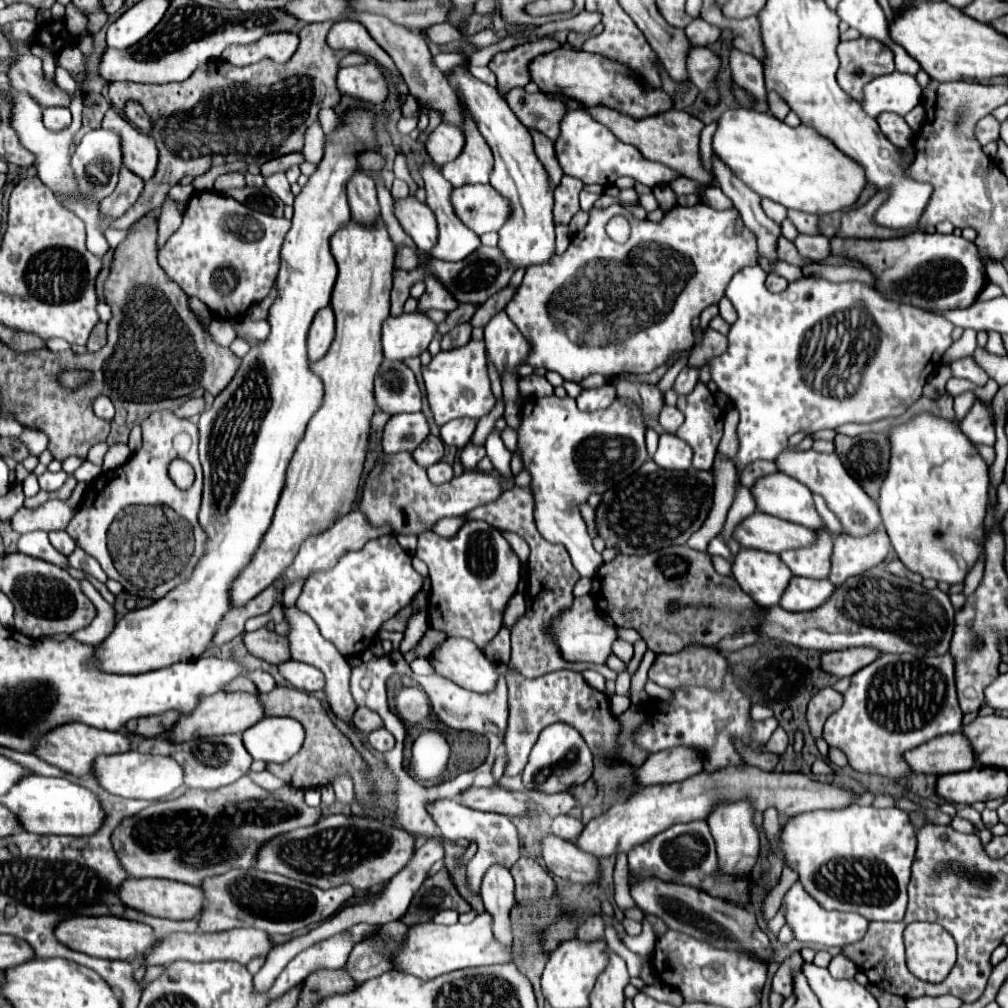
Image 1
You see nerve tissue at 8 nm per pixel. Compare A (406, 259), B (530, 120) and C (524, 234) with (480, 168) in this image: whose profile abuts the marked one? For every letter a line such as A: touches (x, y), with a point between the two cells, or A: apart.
A: apart
B: apart
C: touches (484, 139)

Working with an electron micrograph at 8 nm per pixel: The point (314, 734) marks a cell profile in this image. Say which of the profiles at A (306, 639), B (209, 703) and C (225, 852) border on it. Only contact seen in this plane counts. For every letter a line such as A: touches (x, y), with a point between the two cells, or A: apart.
A: touches (330, 712)
B: touches (262, 705)
C: touches (294, 787)

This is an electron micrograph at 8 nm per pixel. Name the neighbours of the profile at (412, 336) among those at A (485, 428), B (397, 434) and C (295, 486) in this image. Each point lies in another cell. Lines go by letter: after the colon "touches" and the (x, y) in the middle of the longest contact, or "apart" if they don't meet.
A: apart
B: apart
C: touches (381, 337)

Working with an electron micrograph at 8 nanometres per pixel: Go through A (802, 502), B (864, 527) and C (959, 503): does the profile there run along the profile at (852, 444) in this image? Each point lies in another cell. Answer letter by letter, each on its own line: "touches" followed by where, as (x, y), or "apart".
A: apart
B: touches (853, 479)
C: touches (888, 466)

